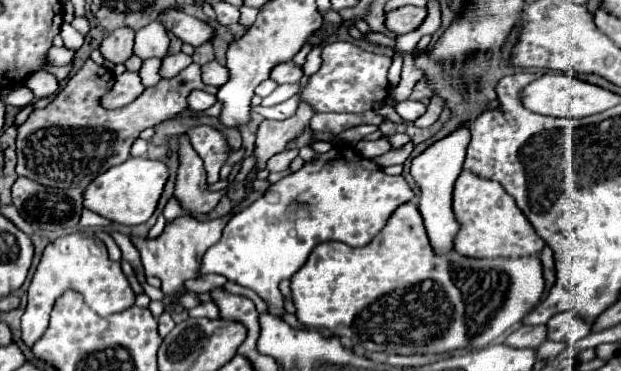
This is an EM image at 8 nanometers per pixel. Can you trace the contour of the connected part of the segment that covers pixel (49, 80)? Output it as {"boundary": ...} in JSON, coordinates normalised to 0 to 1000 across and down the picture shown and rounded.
{"boundary":[[[50,199],[50,210],[40,216],[40,232],[53,248],[56,264],[85,259],[95,243],[95,221],[85,199]]]}

